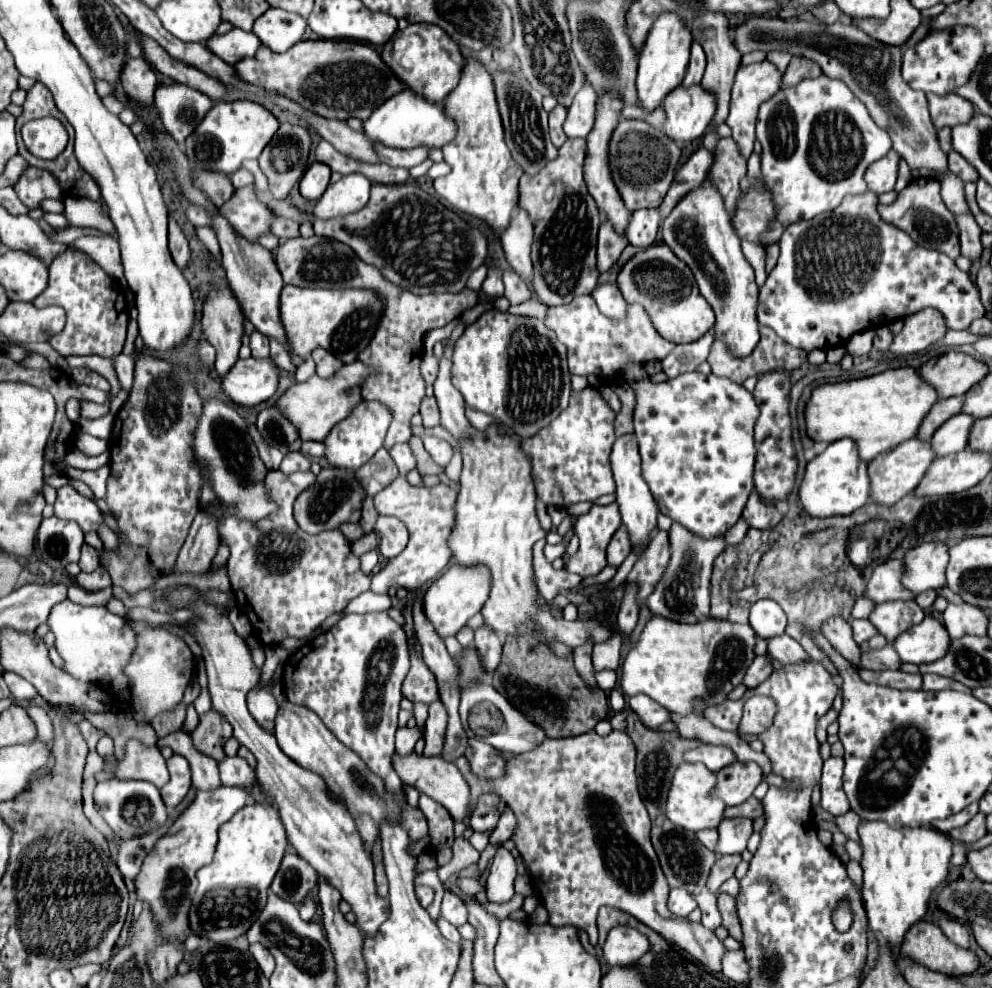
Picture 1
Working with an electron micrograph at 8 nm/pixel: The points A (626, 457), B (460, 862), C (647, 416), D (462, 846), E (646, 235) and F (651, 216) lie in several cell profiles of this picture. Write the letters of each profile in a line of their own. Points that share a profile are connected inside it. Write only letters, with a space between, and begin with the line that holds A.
A
B D
C
E F

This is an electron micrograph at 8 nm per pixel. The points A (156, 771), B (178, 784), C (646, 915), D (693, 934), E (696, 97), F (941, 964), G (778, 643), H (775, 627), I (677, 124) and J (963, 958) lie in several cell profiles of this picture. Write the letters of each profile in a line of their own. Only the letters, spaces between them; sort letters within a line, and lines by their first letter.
A
B
C D
E I
F J
G
H

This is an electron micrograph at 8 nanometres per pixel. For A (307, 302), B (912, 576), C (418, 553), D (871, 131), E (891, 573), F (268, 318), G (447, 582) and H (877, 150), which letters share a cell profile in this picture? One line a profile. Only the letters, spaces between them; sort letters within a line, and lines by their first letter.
A
B
C
D H
E
F
G

